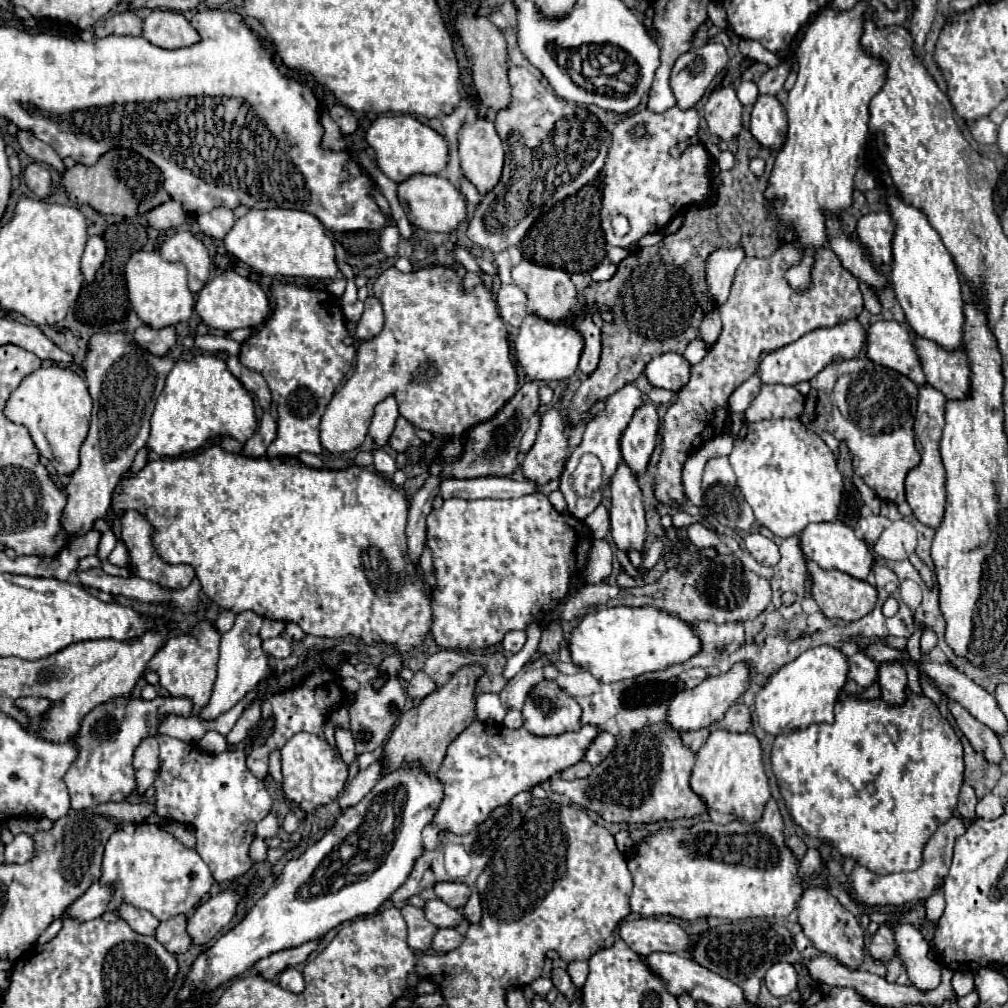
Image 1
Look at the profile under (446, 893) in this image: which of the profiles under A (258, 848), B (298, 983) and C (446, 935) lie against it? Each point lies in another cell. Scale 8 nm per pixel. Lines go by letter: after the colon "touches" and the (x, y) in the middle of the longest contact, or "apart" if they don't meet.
A: apart
B: apart
C: apart

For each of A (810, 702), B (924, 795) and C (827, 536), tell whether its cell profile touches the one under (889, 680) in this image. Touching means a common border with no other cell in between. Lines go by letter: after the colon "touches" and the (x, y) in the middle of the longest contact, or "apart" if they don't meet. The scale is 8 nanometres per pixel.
A: apart
B: touches (896, 704)
C: apart

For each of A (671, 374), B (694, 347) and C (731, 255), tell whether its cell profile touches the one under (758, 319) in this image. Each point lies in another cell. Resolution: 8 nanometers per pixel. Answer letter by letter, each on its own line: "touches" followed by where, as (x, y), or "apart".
A: touches (688, 380)
B: touches (703, 357)
C: touches (732, 282)

